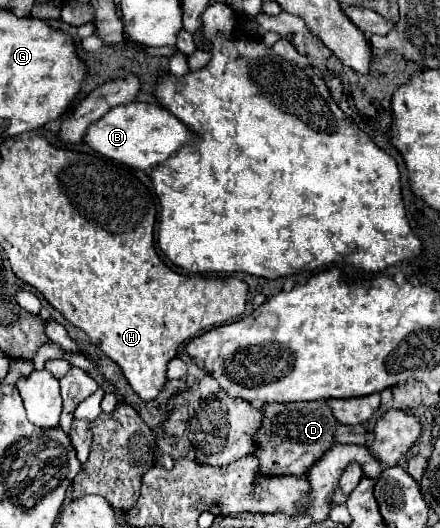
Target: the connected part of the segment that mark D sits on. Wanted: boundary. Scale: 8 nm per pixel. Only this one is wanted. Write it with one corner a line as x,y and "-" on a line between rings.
326,400
266,404
262,428
256,432
256,452
252,456
260,460
260,470
268,476
306,474
308,468
334,444
336,426
338,422

